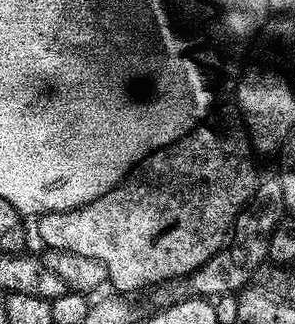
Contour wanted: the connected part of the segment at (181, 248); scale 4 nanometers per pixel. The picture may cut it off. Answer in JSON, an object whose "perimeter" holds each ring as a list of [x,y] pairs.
{"perimeter":[[[201,123],[195,129],[191,129],[185,137],[179,137],[172,145],[167,145],[155,150],[149,157],[145,157],[119,185],[115,185],[106,195],[102,195],[93,201],[87,201],[79,209],[67,209],[66,211],[54,211],[45,213],[35,222],[36,233],[40,236],[41,246],[44,249],[57,249],[58,251],[74,251],[74,255],[86,255],[86,259],[98,259],[102,267],[108,272],[107,284],[113,285],[115,292],[120,295],[132,295],[135,289],[155,287],[161,283],[171,282],[172,277],[187,278],[200,269],[219,250],[223,249],[230,237],[230,230],[235,226],[236,217],[240,210],[247,205],[252,192],[256,190],[258,176],[256,177],[256,165],[252,162],[254,150],[249,142],[247,132],[243,128],[215,129],[209,123]]]}

